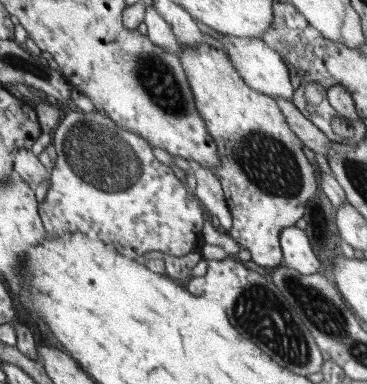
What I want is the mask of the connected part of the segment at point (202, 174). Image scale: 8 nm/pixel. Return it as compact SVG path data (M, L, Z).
M187 159L189 166L194 171L197 180L197 188L193 190L195 196L199 197L199 202L206 206L207 212L220 230L229 231L233 217L227 209L224 191L219 178L202 165L195 163L192 159Z

